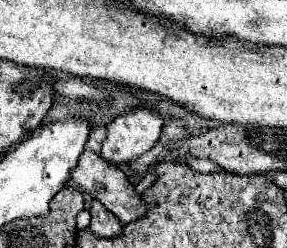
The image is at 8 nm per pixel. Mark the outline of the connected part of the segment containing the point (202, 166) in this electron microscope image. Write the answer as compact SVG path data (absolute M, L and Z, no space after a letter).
M189 158L186 160L186 164L189 167L192 167L192 169L194 169L195 171L204 174L213 173L216 171L223 171L223 169L219 165L207 159Z

